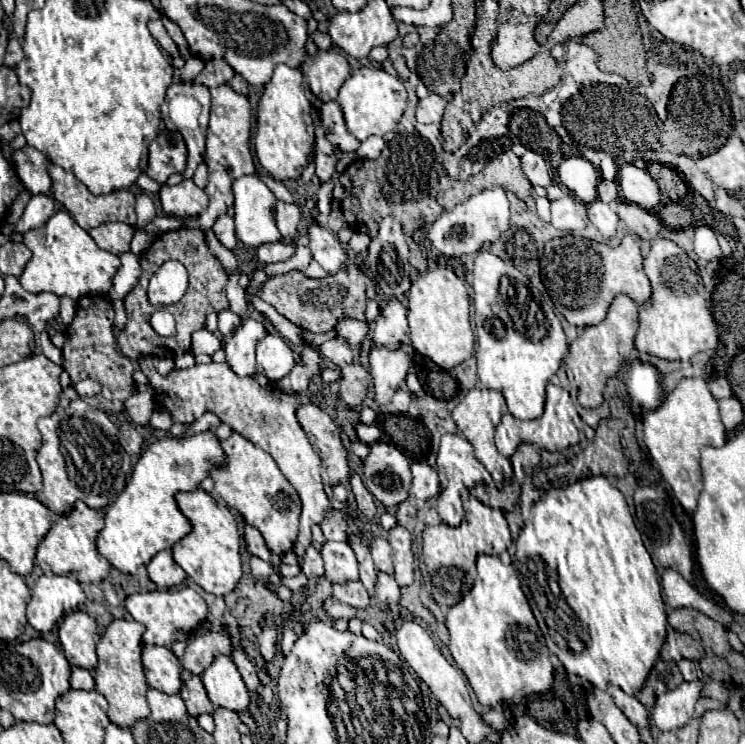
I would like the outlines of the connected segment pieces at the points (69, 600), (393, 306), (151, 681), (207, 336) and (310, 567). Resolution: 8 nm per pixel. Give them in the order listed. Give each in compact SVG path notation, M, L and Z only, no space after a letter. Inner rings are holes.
M43 574L33 586L33 598L27 606L27 620L37 632L49 632L65 614L79 608L85 594L71 576Z
M401 298L385 300L381 316L373 326L373 344L387 344L389 348L399 348L401 338L407 338L407 304Z
M143 646L143 666L147 684L165 694L177 694L181 688L181 662L165 646Z
M203 328L203 330L197 330L197 332L193 334L193 348L191 348L191 352L193 352L194 355L206 354L213 356L219 348L221 348L219 338L217 338L215 334L211 334L209 330Z
M311 546L311 548L307 548L307 552L305 552L305 556L303 556L303 572L307 574L307 578L311 576L311 578L321 578L323 574L325 574L325 570L323 570L323 560L321 560L321 554Z

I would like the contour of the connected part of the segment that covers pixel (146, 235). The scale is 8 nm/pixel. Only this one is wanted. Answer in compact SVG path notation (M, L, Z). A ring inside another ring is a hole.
M135 230L135 236L131 240L131 252L139 256L141 252L145 252L151 246L153 240L155 240L155 234L151 234L147 230Z

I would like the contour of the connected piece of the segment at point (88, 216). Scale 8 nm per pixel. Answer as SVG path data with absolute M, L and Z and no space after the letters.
M49 164L49 176L53 180L53 198L59 200L69 210L69 214L83 230L91 230L103 222L125 222L129 226L135 224L135 196L129 190L115 190L109 194L95 196L71 172L65 172L55 164Z

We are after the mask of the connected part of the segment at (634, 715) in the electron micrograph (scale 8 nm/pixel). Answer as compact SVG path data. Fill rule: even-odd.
M609 686L607 692L611 694L611 698L615 700L615 704L623 710L623 714L625 714L637 728L649 728L649 726L651 726L647 708L645 708L635 696L625 694L625 692L623 692L621 688L617 688L617 686Z

